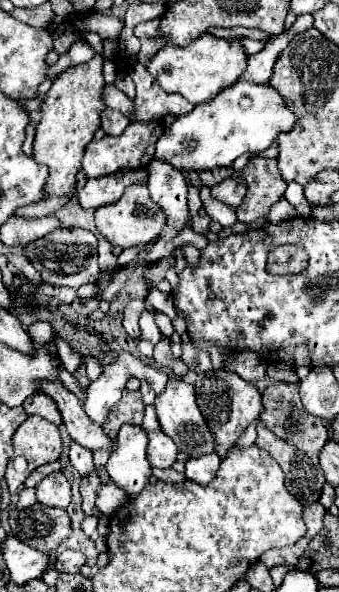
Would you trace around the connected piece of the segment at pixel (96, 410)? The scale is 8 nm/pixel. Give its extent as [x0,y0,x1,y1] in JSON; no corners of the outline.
[84,352,168,424]

